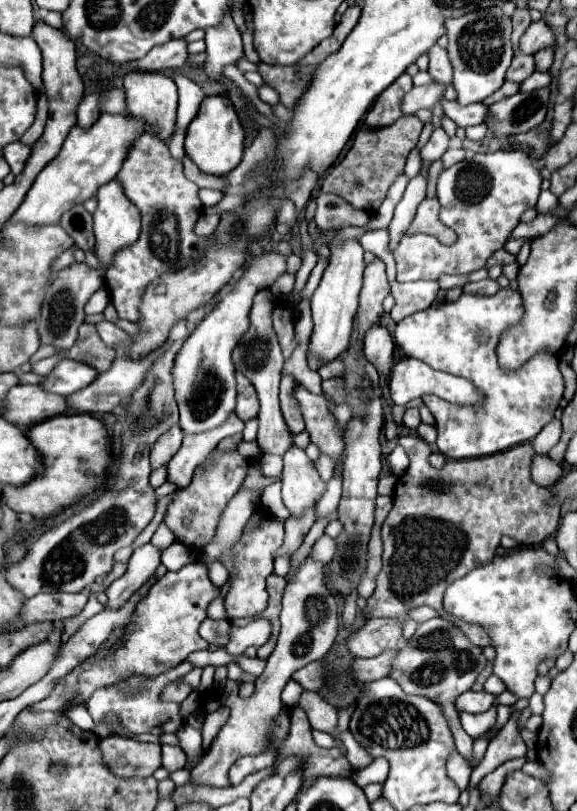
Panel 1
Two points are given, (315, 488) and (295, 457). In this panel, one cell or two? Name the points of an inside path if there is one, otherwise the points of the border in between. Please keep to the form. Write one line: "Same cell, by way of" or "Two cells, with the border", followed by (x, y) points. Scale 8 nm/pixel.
Same cell, by way of (301, 475)

